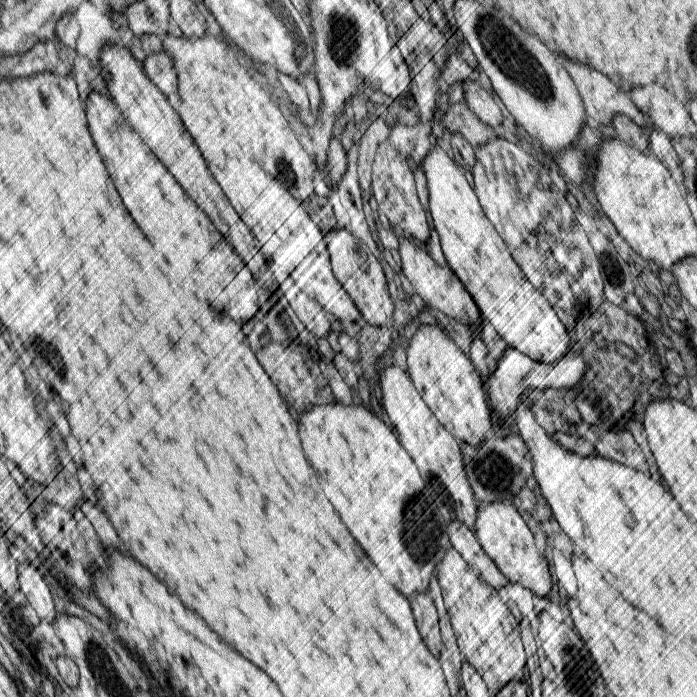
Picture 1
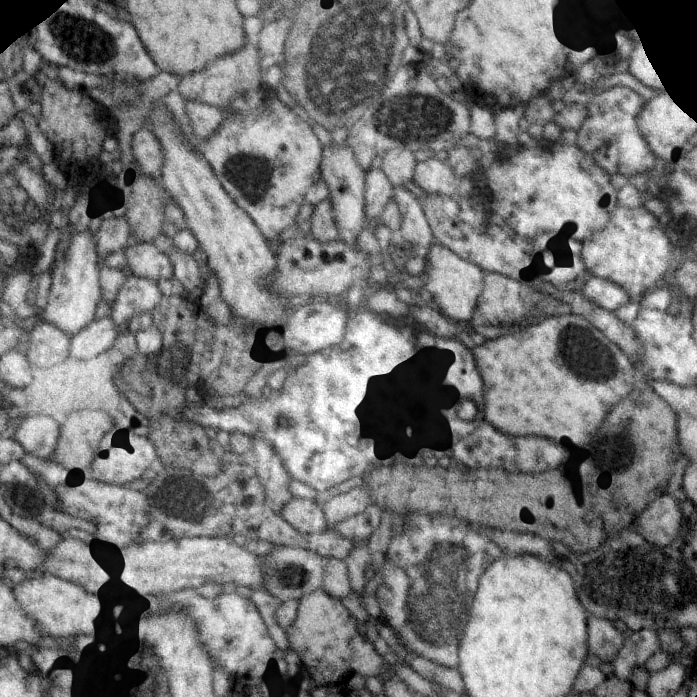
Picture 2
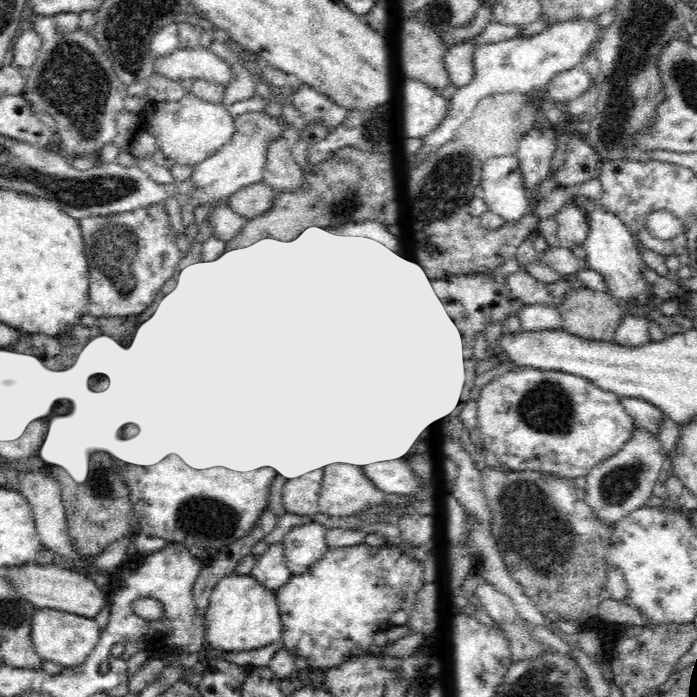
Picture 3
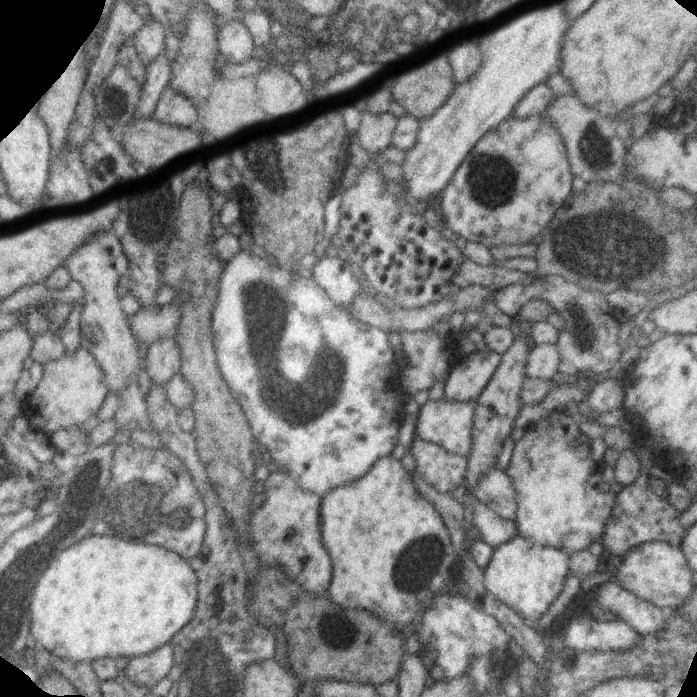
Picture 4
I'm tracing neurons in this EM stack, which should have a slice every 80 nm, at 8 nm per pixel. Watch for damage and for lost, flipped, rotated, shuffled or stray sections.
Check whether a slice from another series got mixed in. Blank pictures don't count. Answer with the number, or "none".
1

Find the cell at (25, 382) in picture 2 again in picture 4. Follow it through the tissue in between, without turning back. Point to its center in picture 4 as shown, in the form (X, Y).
(235, 44)

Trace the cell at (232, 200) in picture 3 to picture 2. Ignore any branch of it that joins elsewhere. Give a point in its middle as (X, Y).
(303, 513)

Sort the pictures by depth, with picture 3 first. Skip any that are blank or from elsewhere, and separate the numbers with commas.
3, 4, 2

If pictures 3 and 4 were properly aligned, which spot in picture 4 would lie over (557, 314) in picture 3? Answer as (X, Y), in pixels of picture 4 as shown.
(418, 113)

